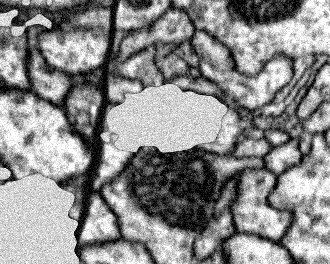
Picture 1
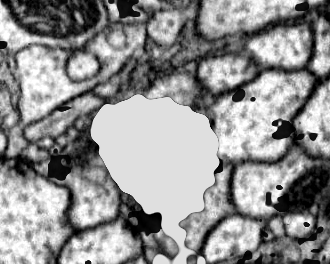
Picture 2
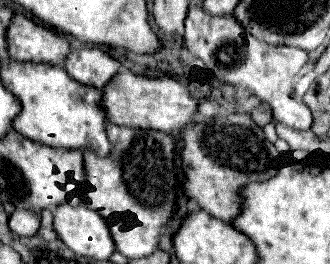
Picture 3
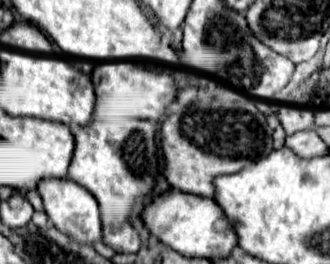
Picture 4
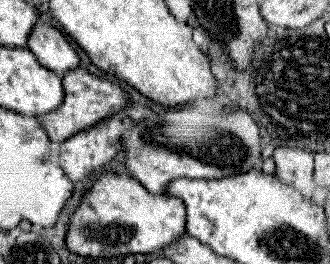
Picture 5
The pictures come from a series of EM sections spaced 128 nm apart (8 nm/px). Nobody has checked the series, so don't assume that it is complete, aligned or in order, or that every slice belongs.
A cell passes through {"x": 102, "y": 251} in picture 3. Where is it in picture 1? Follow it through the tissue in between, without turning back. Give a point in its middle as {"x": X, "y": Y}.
{"x": 126, "y": 263}

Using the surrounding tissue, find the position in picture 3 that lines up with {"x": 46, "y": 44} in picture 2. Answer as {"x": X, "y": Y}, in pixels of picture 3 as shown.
{"x": 283, "y": 44}

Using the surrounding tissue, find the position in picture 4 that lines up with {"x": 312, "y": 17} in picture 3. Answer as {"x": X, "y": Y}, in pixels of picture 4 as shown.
{"x": 311, "y": 32}

